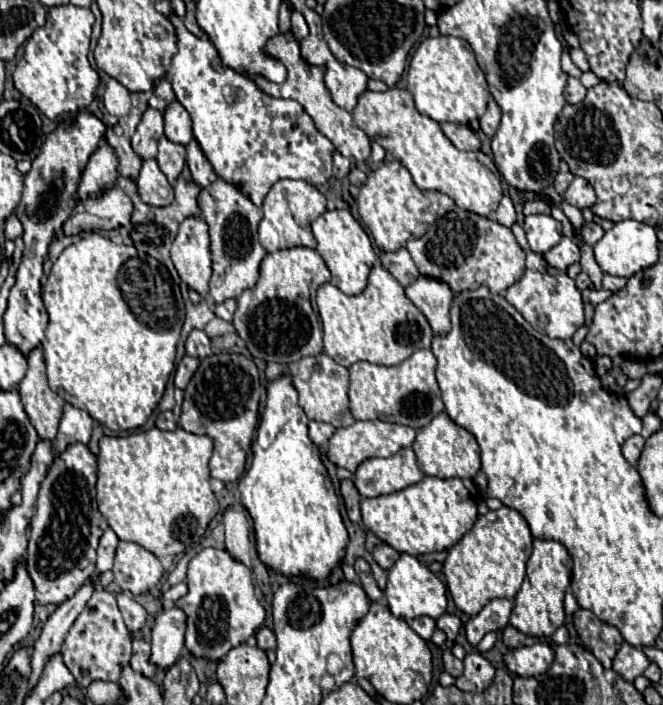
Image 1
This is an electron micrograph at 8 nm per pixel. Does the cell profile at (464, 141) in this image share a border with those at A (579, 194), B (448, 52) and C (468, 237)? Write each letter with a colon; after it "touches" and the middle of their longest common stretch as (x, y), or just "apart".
A: apart
B: touches (454, 122)
C: apart

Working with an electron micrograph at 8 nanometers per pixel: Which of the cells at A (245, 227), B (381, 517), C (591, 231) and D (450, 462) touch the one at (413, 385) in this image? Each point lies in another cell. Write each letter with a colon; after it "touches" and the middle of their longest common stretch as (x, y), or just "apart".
A: apart
B: apart
C: apart
D: touches (431, 420)

